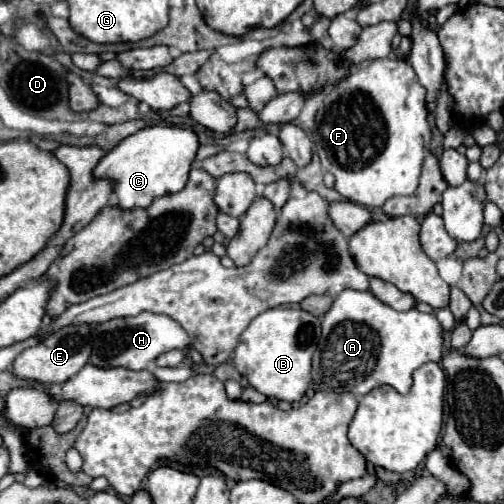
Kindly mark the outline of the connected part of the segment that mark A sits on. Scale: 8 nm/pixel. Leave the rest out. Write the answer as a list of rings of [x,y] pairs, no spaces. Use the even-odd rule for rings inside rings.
[[[345,289],[323,317],[319,351],[321,359],[313,375],[323,389],[365,395],[379,385],[391,385],[399,393],[407,393],[417,367],[427,361],[441,361],[443,327],[433,313],[395,311],[371,291]]]

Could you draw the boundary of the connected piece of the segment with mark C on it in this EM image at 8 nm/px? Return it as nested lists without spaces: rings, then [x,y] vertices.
[[[151,125],[145,127],[127,139],[123,139],[115,149],[111,149],[95,167],[95,177],[109,177],[115,181],[115,199],[119,207],[149,207],[155,197],[181,191],[193,167],[193,161],[199,151],[199,137],[191,129],[169,127],[169,125]]]

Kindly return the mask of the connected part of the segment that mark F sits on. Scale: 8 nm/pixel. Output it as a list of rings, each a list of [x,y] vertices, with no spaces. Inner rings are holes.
[[[375,59],[375,61],[369,61],[367,65],[357,65],[357,67],[351,67],[349,75],[343,77],[335,89],[329,91],[327,99],[323,101],[321,109],[317,111],[317,117],[315,117],[315,131],[313,131],[313,143],[315,143],[315,151],[321,159],[321,165],[335,175],[335,189],[347,199],[347,201],[353,201],[353,203],[359,203],[359,205],[365,205],[365,207],[381,207],[387,199],[391,197],[397,197],[397,195],[413,195],[415,189],[417,189],[417,181],[421,177],[421,165],[423,165],[423,159],[429,155],[431,151],[431,125],[427,121],[427,105],[425,105],[425,87],[417,81],[417,75],[413,73],[413,67],[405,61],[405,59]]]

